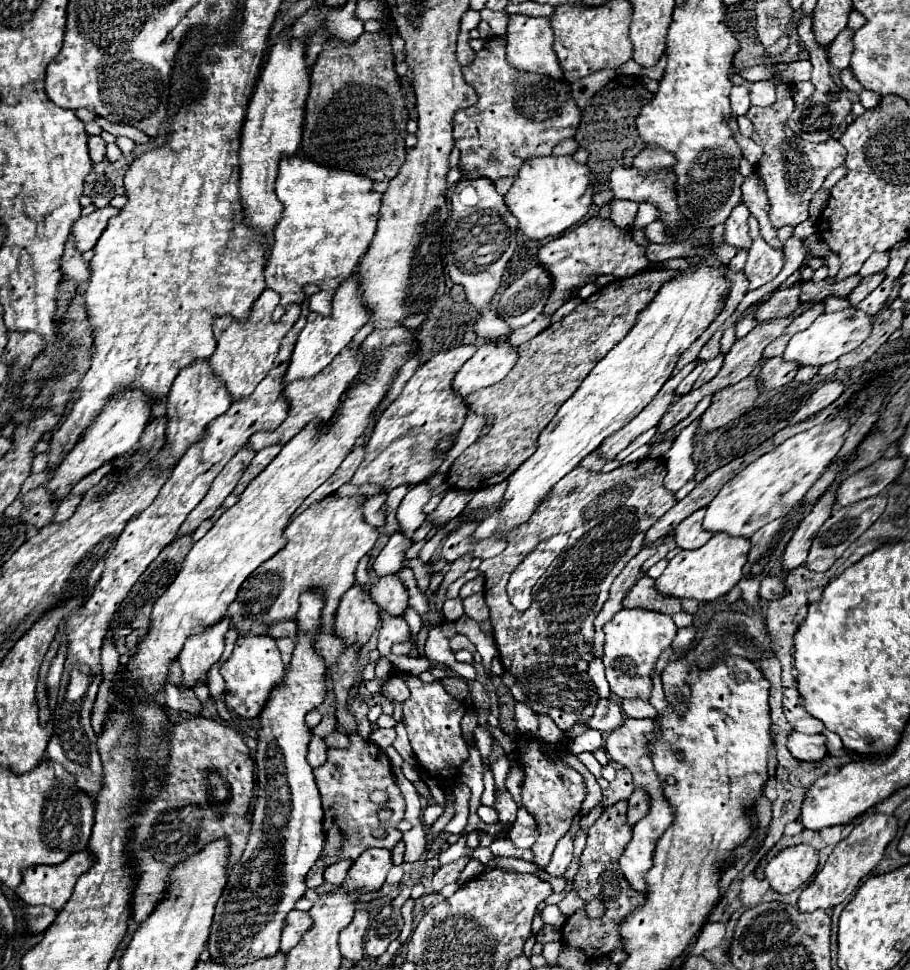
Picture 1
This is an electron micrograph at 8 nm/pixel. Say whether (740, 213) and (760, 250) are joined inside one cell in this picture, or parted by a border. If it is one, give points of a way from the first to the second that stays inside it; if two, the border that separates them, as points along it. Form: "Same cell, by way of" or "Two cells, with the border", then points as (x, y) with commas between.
Two cells, with the border (748, 251), (751, 247), (751, 237), (750, 233), (748, 233), (747, 224), (750, 215)

